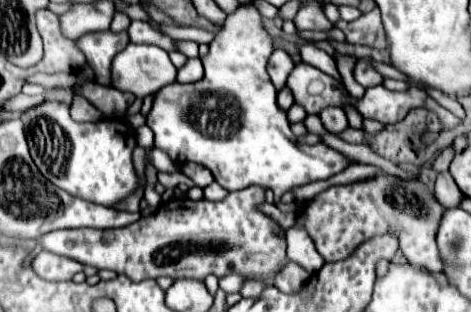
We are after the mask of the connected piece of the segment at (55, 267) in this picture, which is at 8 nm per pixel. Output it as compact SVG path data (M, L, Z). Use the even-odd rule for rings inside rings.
M47 250L39 252L33 258L33 270L45 280L71 280L83 268L85 268L83 264Z

